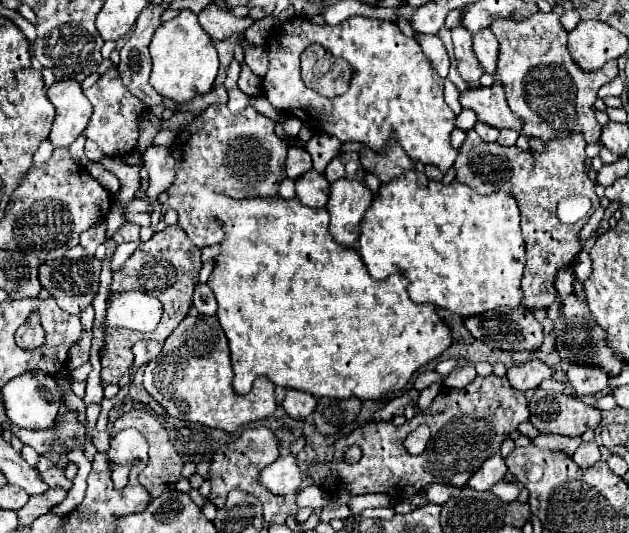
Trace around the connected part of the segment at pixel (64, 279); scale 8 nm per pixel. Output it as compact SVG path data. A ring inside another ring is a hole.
M52 260L42 262L40 282L56 298L58 306L68 314L80 314L92 304L92 298L100 286L102 260Z

